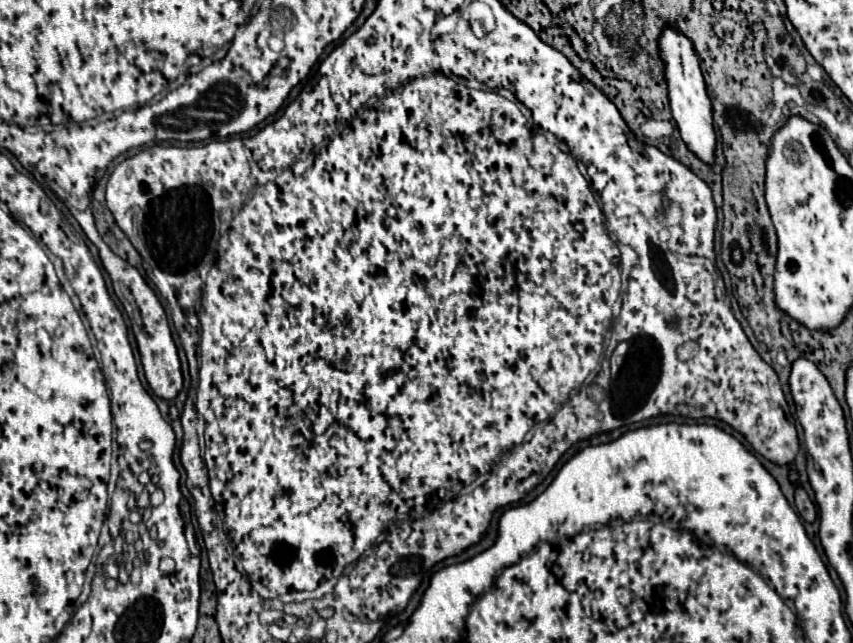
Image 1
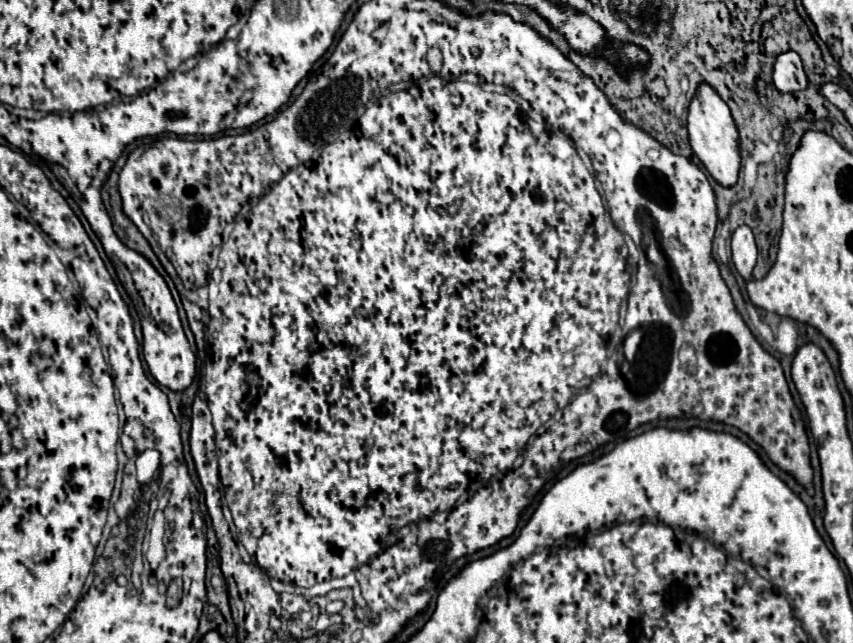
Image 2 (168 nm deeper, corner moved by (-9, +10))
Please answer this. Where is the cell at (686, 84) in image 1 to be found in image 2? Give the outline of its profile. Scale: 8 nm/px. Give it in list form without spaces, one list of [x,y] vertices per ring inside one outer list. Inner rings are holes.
[[[702,82],[698,86],[698,90],[690,102],[688,134],[690,134],[690,146],[692,146],[694,154],[702,160],[702,164],[714,176],[714,180],[720,182],[722,186],[736,184],[738,168],[740,168],[738,132],[736,132],[736,126],[734,126],[734,120],[730,116],[726,102],[718,96],[718,92],[708,82]]]

